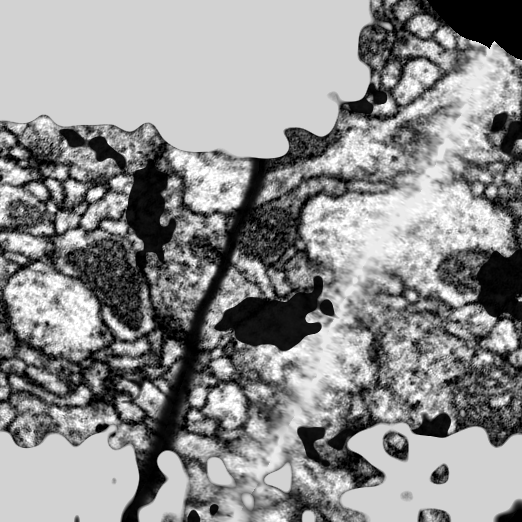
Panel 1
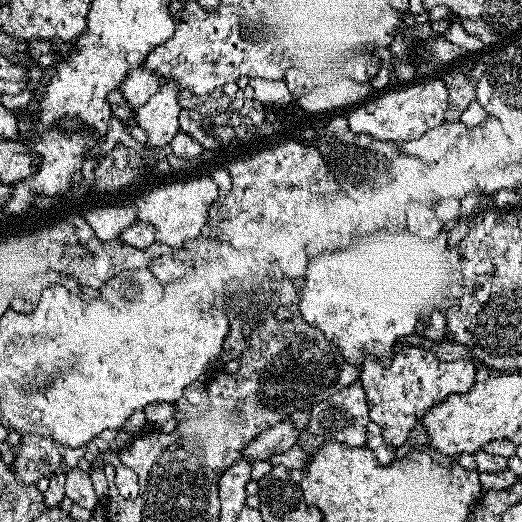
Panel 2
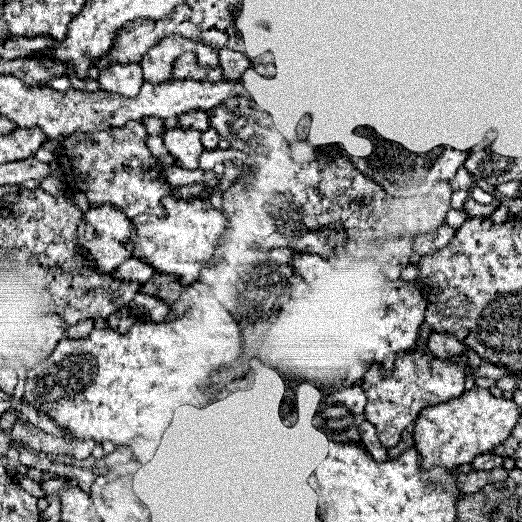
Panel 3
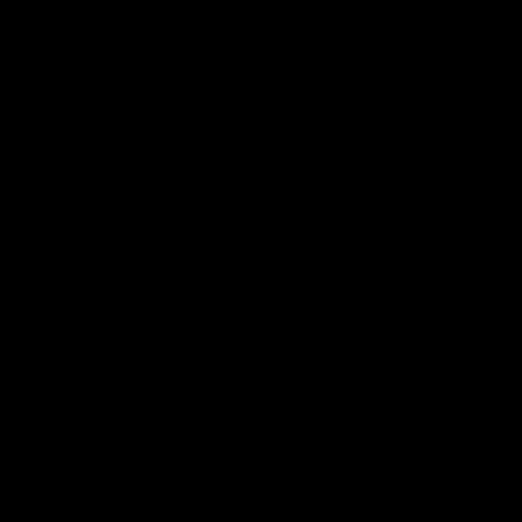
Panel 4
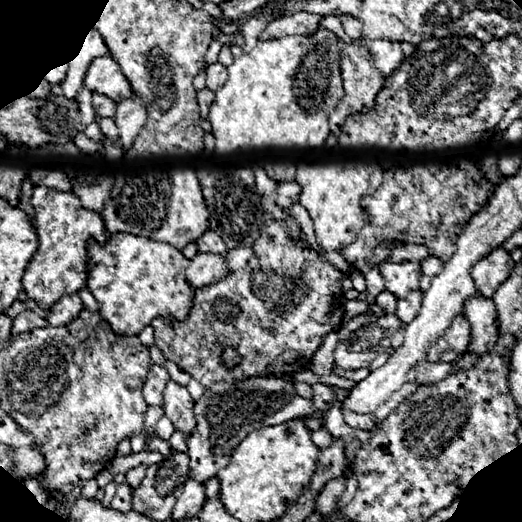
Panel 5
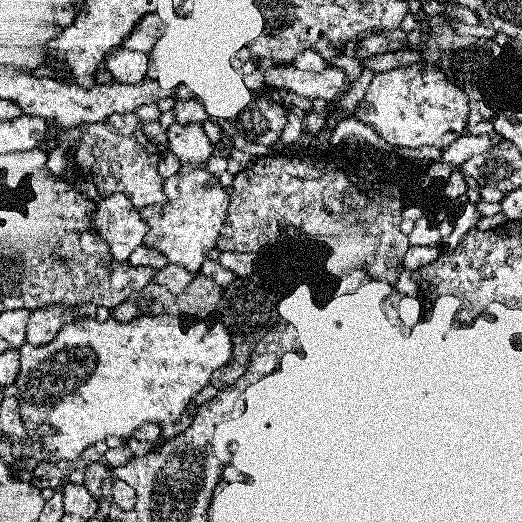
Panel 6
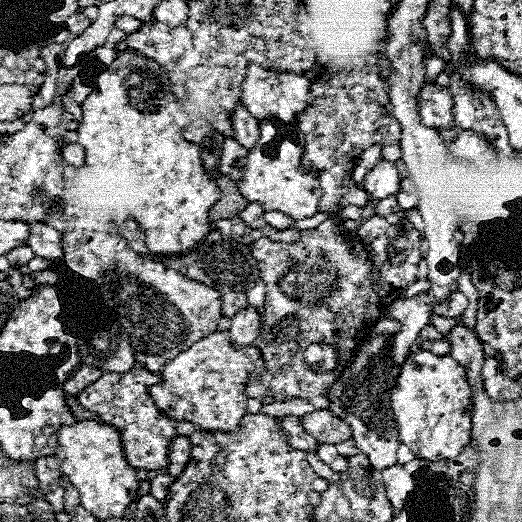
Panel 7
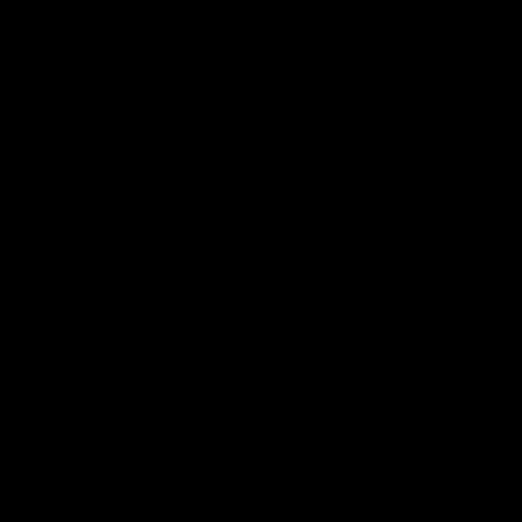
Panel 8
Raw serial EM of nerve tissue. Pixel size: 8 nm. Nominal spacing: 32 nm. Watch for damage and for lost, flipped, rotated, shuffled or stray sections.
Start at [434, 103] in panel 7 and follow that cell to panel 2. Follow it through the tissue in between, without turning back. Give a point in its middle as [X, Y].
[138, 85]

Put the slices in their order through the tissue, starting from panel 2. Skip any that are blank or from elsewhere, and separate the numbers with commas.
2, 6, 1, 3, 5, 7

